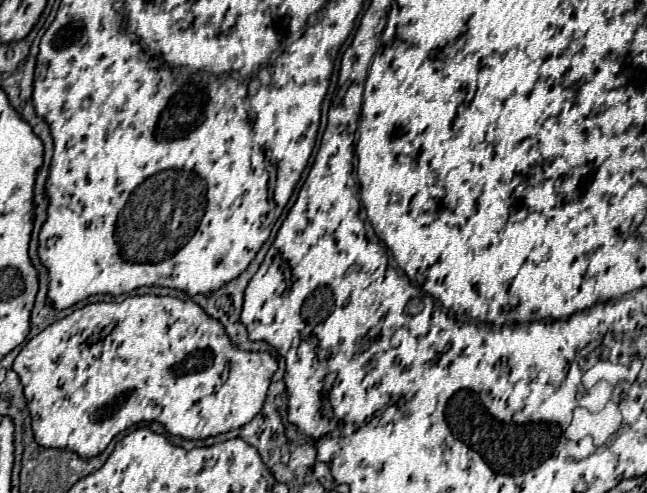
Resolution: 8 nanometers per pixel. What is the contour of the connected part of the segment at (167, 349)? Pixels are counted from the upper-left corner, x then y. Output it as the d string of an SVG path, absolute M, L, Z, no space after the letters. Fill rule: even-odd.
M128 296L124 302L94 302L88 304L76 312L72 312L70 316L50 324L46 330L42 330L38 336L34 336L16 356L12 370L20 376L20 382L24 386L24 396L28 402L28 410L32 416L32 430L34 430L34 438L40 446L44 448L62 448L62 450L72 450L76 454L80 454L80 458L94 458L100 452L106 450L106 446L112 442L112 438L120 432L124 432L126 428L130 428L132 424L138 422L160 422L168 428L168 432L172 436L182 436L188 440L202 440L208 436L216 436L222 432L230 432L236 430L244 424L248 424L264 406L266 394L268 394L268 386L270 380L274 376L274 372L278 370L278 362L268 354L268 352L246 352L236 348L230 338L226 336L224 328L220 326L220 322L216 322L214 318L208 318L208 314L204 314L204 310L200 310L200 306L196 306L192 300L184 302L178 298L168 298L168 296L158 296L158 298L138 298L138 296ZM111 322L116 322L116 326L112 328L112 332L102 338L102 330Z

